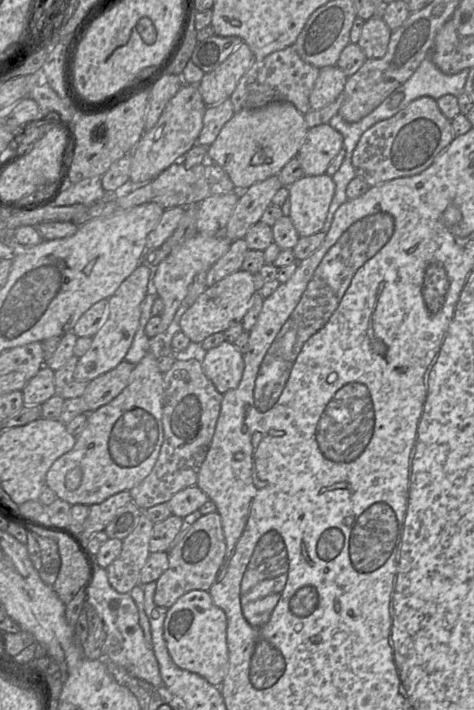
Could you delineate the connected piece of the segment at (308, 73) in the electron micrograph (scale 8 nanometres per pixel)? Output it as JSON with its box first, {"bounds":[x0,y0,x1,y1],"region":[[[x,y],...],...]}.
{"bounds":[229,47,319,115],"region":[[[287,47],[269,54],[262,60],[255,60],[229,98],[234,112],[260,108],[272,102],[290,102],[305,115],[311,110],[309,97],[319,71],[302,60],[294,47]]]}

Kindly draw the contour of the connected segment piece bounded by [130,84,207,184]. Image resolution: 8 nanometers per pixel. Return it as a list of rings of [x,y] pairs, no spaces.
[[[183,85],[168,101],[155,126],[146,131],[130,153],[130,182],[146,184],[172,164],[180,161],[196,145],[207,106],[198,85]]]

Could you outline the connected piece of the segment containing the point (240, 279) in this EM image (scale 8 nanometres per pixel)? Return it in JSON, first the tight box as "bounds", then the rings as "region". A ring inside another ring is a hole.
{"bounds":[180,269,256,344],"region":[[[243,269],[229,274],[207,287],[197,300],[185,311],[180,319],[181,331],[194,344],[200,344],[209,335],[224,332],[241,323],[256,292],[253,274]]]}

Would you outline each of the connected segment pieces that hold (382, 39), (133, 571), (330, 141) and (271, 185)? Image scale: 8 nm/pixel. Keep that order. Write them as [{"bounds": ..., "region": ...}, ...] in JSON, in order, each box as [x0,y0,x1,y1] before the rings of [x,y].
[{"bounds":[357,17,391,59],"region":[[[371,17],[365,21],[357,44],[367,59],[382,58],[387,52],[391,33],[383,19]]]},{"bounds":[106,512,154,593],"region":[[[142,512],[136,528],[122,540],[119,556],[106,568],[110,585],[119,593],[130,593],[140,583],[140,572],[149,555],[154,523]]]},{"bounds":[297,123,343,176],"region":[[[328,123],[309,128],[297,154],[304,174],[318,176],[326,173],[343,146],[342,134]]]},{"bounds":[223,175,282,242],"region":[[[277,175],[251,185],[240,192],[239,200],[223,232],[231,242],[243,239],[247,231],[261,220],[264,211],[272,204],[272,198],[282,187]]]}]

